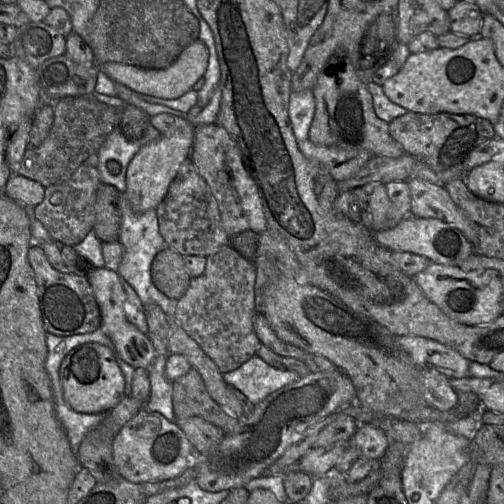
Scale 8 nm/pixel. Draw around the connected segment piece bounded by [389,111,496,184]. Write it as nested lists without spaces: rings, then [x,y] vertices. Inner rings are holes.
[[[408,112],[395,118],[389,124],[392,138],[410,154],[429,165],[445,184],[455,178],[465,178],[464,162],[469,154],[480,144],[496,137],[494,124],[488,119],[472,114],[453,114],[440,112],[422,114]]]

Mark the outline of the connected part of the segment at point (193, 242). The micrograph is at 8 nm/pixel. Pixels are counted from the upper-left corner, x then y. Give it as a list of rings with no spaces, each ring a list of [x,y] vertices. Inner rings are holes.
[[[190,159],[181,164],[165,198],[156,208],[156,214],[159,232],[168,248],[183,257],[207,257],[229,244],[230,237],[222,227],[216,200]]]

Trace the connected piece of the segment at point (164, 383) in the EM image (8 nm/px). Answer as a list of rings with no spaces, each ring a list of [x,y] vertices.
[[[158,355],[147,370],[151,392],[144,409],[161,413],[167,420],[175,422],[172,403],[172,382],[164,373],[166,355]]]

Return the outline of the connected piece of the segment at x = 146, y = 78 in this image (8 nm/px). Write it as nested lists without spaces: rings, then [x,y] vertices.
[[[200,40],[189,44],[167,68],[146,69],[134,65],[107,62],[99,66],[99,70],[105,73],[113,81],[132,89],[133,91],[157,98],[176,99],[189,92],[192,86],[204,76],[209,59],[207,46]]]

